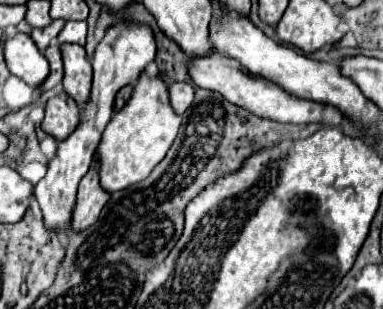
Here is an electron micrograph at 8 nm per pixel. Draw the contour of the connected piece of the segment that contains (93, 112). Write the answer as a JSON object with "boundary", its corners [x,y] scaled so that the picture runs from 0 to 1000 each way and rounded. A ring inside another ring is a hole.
{"boundary":[[[334,74],[334,81],[292,81],[272,126],[256,139],[245,165],[245,269],[240,269],[240,314],[225,333],[214,359],[214,392],[209,411],[162,463],[151,463],[151,495],[146,508],[125,528],[125,560],[120,573],[89,605],[89,638],[104,657],[110,696],[120,741],[146,748],[167,741],[183,728],[188,709],[188,676],[198,663],[198,618],[209,579],[225,566],[240,528],[240,502],[251,489],[251,469],[261,463],[266,424],[277,398],[292,379],[292,346],[298,346],[298,314],[303,301],[329,282],[350,275],[376,217],[402,197],[407,178],[407,133],[397,113],[397,94],[376,74]]]}

